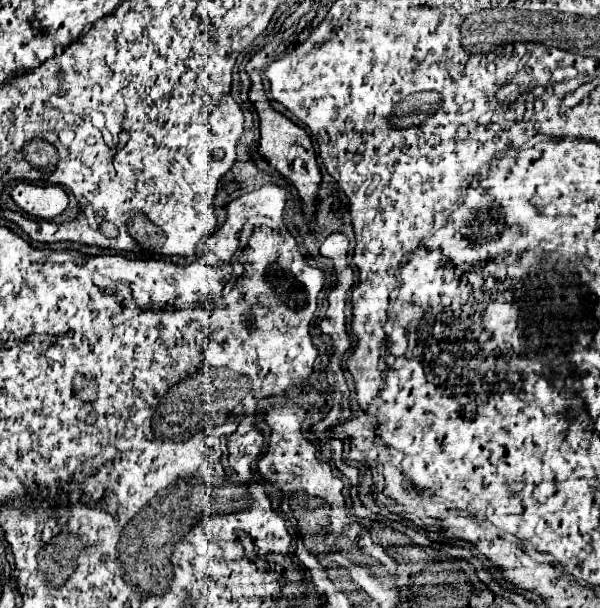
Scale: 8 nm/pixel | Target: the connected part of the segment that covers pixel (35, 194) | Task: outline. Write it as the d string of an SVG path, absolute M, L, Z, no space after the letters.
M18 182L12 186L10 196L26 214L42 220L56 218L68 206L68 194L62 186L36 186Z

